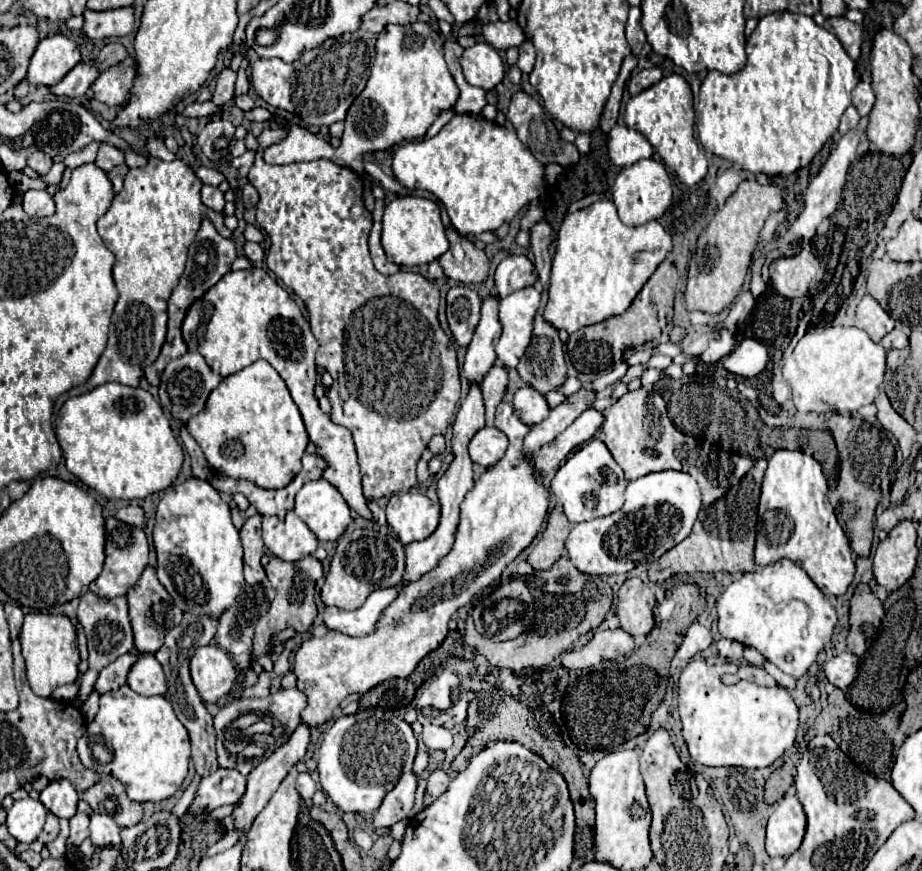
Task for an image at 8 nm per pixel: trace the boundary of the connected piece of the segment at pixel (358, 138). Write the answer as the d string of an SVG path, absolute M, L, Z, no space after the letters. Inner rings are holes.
M412 23L412 25L386 25L384 31L378 35L376 41L376 61L372 67L372 75L364 87L364 91L356 97L356 101L350 105L346 115L346 129L342 137L342 145L338 148L327 148L327 142L320 136L302 129L302 127L288 127L286 141L272 145L264 151L264 159L268 163L294 163L294 161L314 161L314 159L330 159L342 167L348 167L356 173L360 173L360 155L368 151L384 151L392 145L398 145L400 141L412 141L426 135L428 127L434 123L434 119L444 111L454 107L458 99L458 87L444 63L444 39L440 33L436 33L428 23Z

